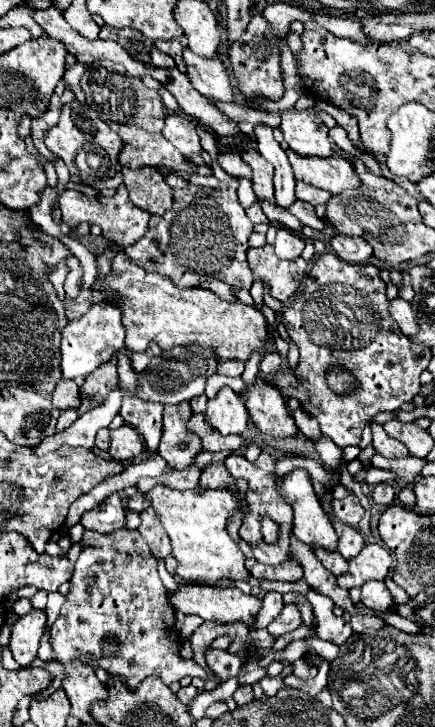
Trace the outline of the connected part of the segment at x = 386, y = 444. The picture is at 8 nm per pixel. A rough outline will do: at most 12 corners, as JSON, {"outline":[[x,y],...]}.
{"outline":[[372,423],[372,445],[382,457],[406,457],[408,449]]}

